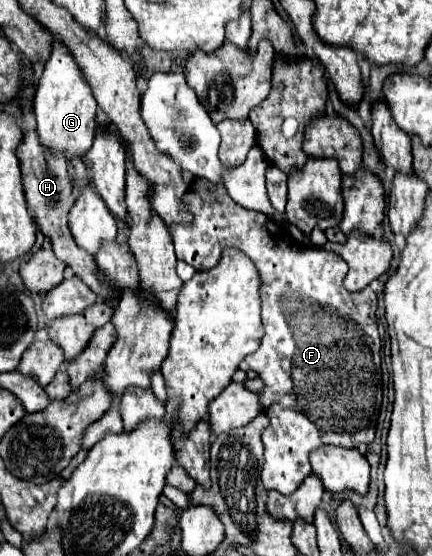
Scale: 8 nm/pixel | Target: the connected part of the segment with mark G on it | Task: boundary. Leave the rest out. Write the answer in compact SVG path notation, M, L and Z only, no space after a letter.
M57 38L53 44L53 54L47 60L43 74L37 84L37 92L33 98L33 114L37 118L37 134L41 146L51 152L59 152L65 158L83 156L97 134L97 102L93 98L91 86L83 78L77 62L69 54L67 46Z

